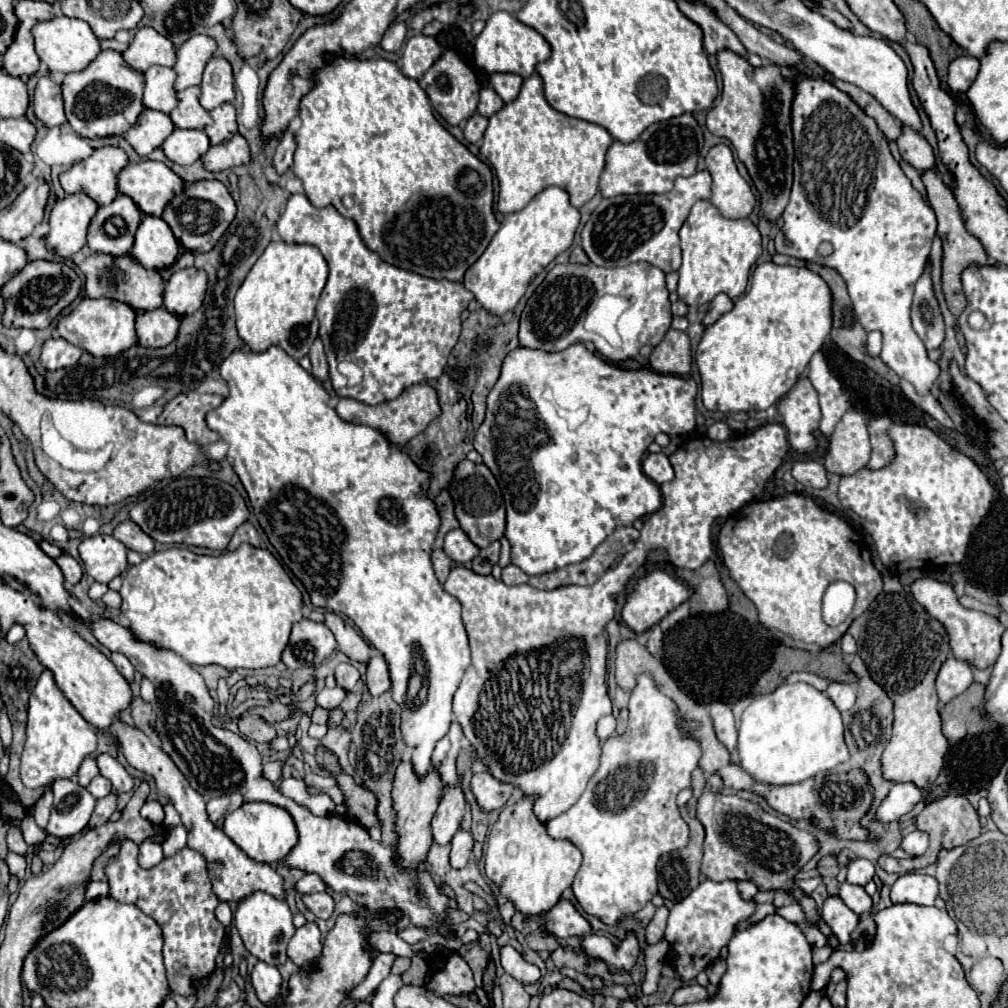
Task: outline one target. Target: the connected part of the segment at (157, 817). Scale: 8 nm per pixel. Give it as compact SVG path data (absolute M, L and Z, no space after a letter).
M146 802L144 806L142 806L142 810L140 810L140 814L146 818L146 820L150 820L152 824L162 824L162 820L164 820L164 808L162 808L162 804L160 802Z

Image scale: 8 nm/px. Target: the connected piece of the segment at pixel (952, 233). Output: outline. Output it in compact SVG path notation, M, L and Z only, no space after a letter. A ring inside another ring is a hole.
M924 170L922 172L922 182L926 186L926 198L928 198L928 204L932 206L932 210L936 212L936 218L938 218L938 238L942 240L942 292L946 296L946 302L948 302L948 308L954 316L960 316L964 306L966 306L966 298L962 294L962 284L960 284L960 272L970 264L970 262L976 262L980 266L988 264L988 254L984 252L982 244L964 228L964 220L960 216L960 210L958 210L958 202L952 194L952 190L940 180L940 176L934 172L934 170Z

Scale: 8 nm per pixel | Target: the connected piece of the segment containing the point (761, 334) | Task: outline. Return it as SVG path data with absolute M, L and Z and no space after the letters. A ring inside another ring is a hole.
M774 262L758 264L746 294L736 298L734 308L706 326L696 350L696 364L702 380L702 402L708 410L750 412L766 410L784 396L806 370L814 352L818 352L832 328L832 296L828 284L808 268L778 266Z

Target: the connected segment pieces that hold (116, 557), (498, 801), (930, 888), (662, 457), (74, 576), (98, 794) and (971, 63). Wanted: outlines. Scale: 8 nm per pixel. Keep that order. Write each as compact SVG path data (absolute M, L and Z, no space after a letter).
M94 534L82 540L78 546L84 572L96 582L108 584L128 568L128 548L108 534Z
M490 772L474 774L472 782L470 782L470 788L472 788L472 794L474 794L482 812L502 808L514 792L514 786L498 782Z
M908 872L900 876L890 888L892 904L918 904L918 906L934 906L938 896L938 882L928 874Z
M662 452L660 454L648 454L642 462L642 470L656 484L664 484L664 482L670 482L674 478L674 470L668 462L668 456Z
M64 554L64 556L60 556L60 558L56 560L56 564L58 564L60 570L64 572L66 582L70 582L70 584L80 582L80 578L82 578L82 566L78 564L78 560L74 560L72 556Z
M96 776L96 778L88 784L88 792L90 792L96 800L100 800L100 798L104 798L104 796L108 796L108 794L112 792L112 784L110 784L110 780L106 780L104 776Z
M968 54L956 58L952 64L950 64L950 72L948 72L948 88L952 92L966 92L974 78L978 76L978 70L980 70L980 62Z

